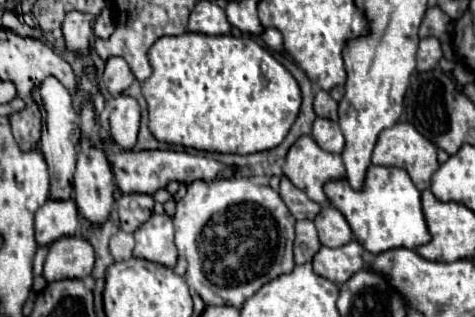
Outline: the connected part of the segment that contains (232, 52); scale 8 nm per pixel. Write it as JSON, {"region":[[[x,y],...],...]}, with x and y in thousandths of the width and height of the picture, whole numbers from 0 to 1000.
{"region":[[[404,98],[371,117],[349,110],[316,148],[312,192],[320,237],[299,262],[299,293],[312,325],[316,413],[341,451],[446,483],[522,489],[585,464],[627,369],[636,306],[623,249],[531,117],[444,114]]]}

